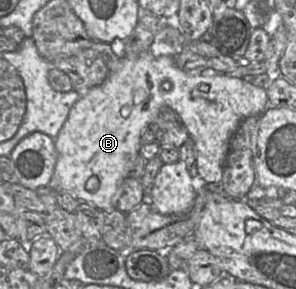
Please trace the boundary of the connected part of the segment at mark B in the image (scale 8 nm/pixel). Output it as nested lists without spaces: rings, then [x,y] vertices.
[[[149,50],[135,58],[123,55],[118,57],[106,80],[80,96],[71,107],[63,127],[54,139],[57,160],[49,187],[65,190],[79,201],[87,202],[103,212],[112,211],[118,189],[128,177],[139,154],[142,132],[165,106],[177,113],[195,144],[196,167],[203,184],[220,185],[234,133],[244,119],[261,116],[267,104],[266,89],[243,78],[218,73],[213,69],[190,73],[177,67],[173,56],[155,57]]]

